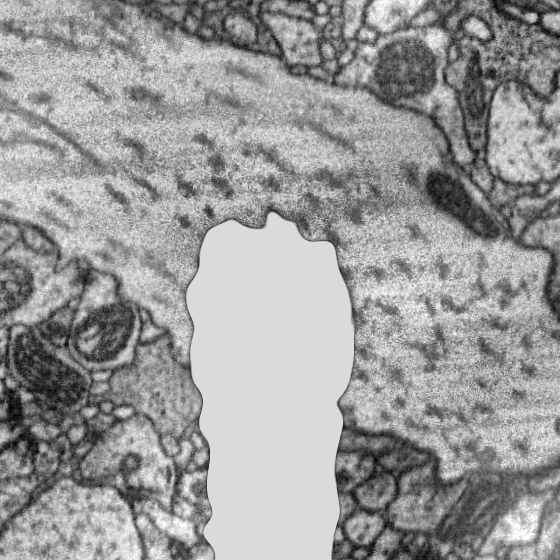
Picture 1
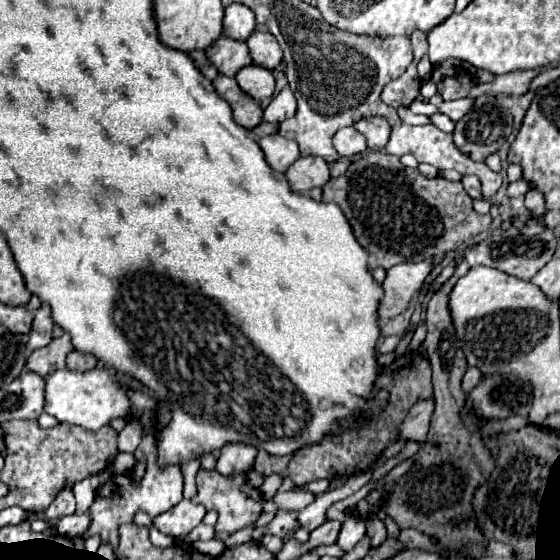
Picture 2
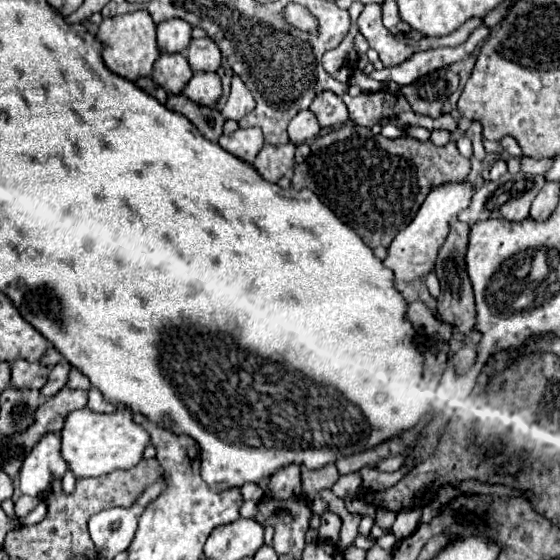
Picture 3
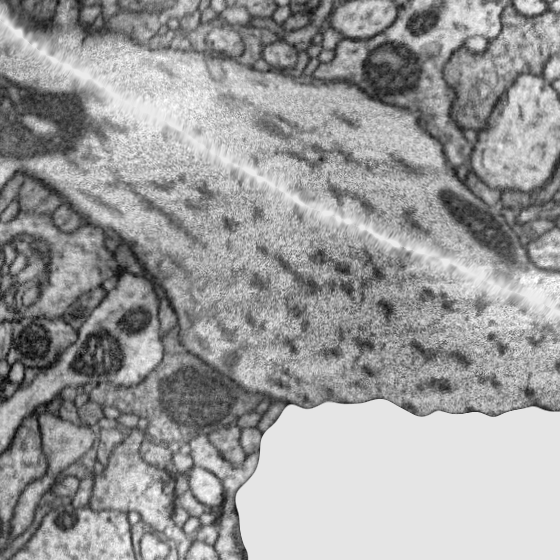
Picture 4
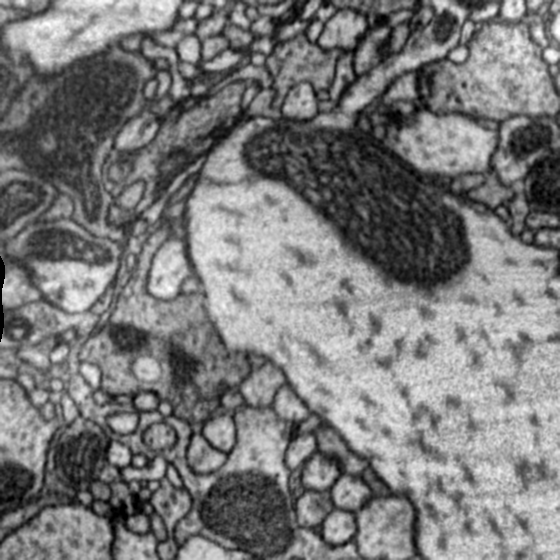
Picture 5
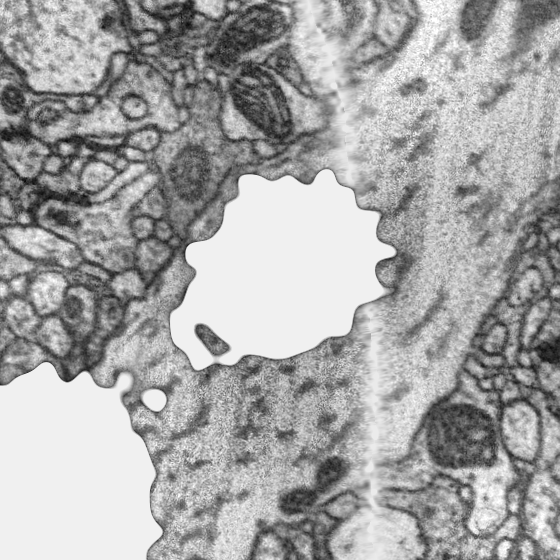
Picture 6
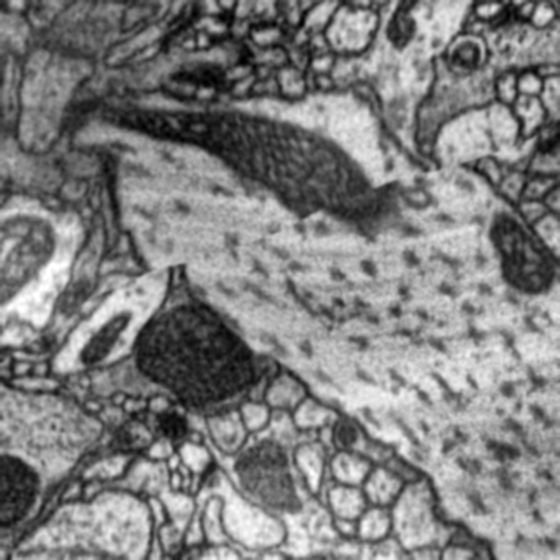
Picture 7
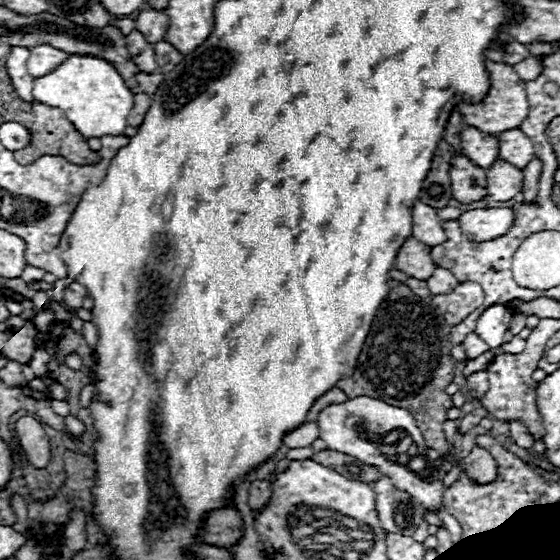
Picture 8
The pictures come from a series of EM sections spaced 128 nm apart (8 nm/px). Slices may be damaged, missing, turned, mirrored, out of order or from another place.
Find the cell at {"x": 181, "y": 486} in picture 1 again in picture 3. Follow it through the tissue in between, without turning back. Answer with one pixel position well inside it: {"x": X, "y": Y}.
{"x": 366, "y": 84}

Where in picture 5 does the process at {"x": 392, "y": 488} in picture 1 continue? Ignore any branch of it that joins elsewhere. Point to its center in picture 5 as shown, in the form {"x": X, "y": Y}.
{"x": 348, "y": 493}

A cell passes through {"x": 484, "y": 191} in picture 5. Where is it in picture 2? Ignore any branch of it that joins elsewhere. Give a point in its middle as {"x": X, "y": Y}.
{"x": 42, "y": 360}

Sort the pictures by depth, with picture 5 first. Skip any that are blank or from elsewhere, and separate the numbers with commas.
5, 2, 3, 7, 8, 4, 6, 1

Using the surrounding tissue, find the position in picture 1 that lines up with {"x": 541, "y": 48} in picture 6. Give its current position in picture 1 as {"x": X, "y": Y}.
{"x": 8, "y": 67}

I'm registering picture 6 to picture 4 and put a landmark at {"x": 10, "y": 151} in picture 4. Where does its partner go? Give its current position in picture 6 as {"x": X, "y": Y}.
{"x": 467, "y": 26}

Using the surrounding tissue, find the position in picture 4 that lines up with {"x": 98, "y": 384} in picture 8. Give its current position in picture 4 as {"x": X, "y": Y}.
{"x": 193, "y": 70}

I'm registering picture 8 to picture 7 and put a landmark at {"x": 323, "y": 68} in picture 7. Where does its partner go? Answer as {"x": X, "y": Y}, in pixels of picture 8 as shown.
{"x": 51, "y": 277}

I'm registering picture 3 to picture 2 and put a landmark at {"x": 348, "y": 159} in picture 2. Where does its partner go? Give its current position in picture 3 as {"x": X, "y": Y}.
{"x": 312, "y": 145}

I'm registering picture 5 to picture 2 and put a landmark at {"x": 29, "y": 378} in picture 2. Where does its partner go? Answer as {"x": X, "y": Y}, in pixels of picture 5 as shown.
{"x": 525, "y": 164}

